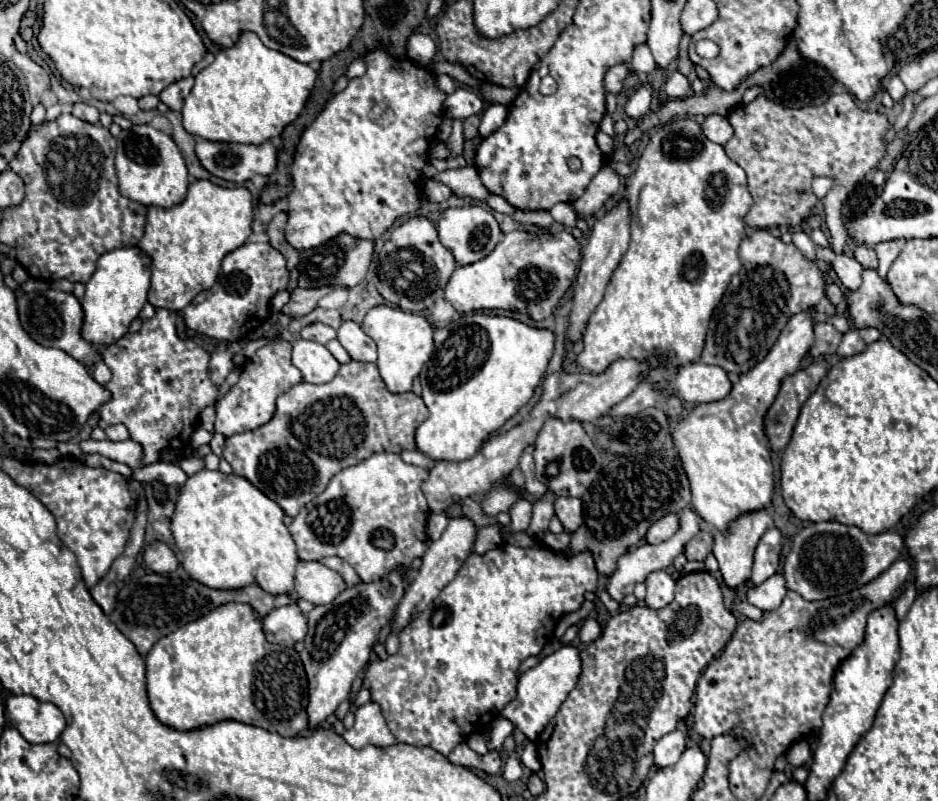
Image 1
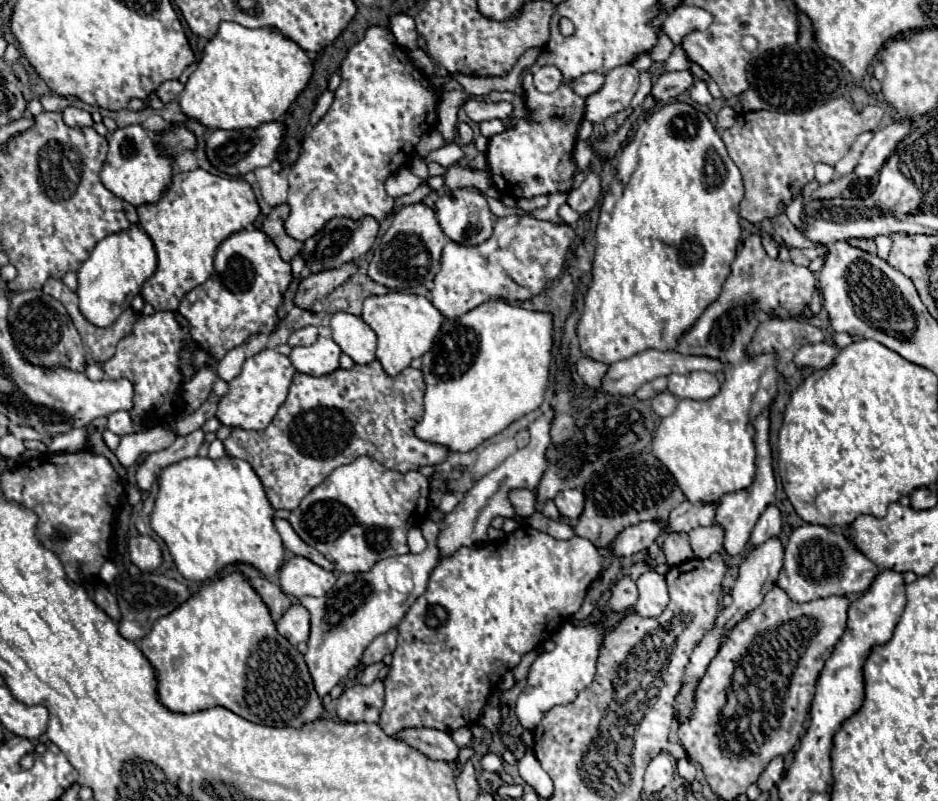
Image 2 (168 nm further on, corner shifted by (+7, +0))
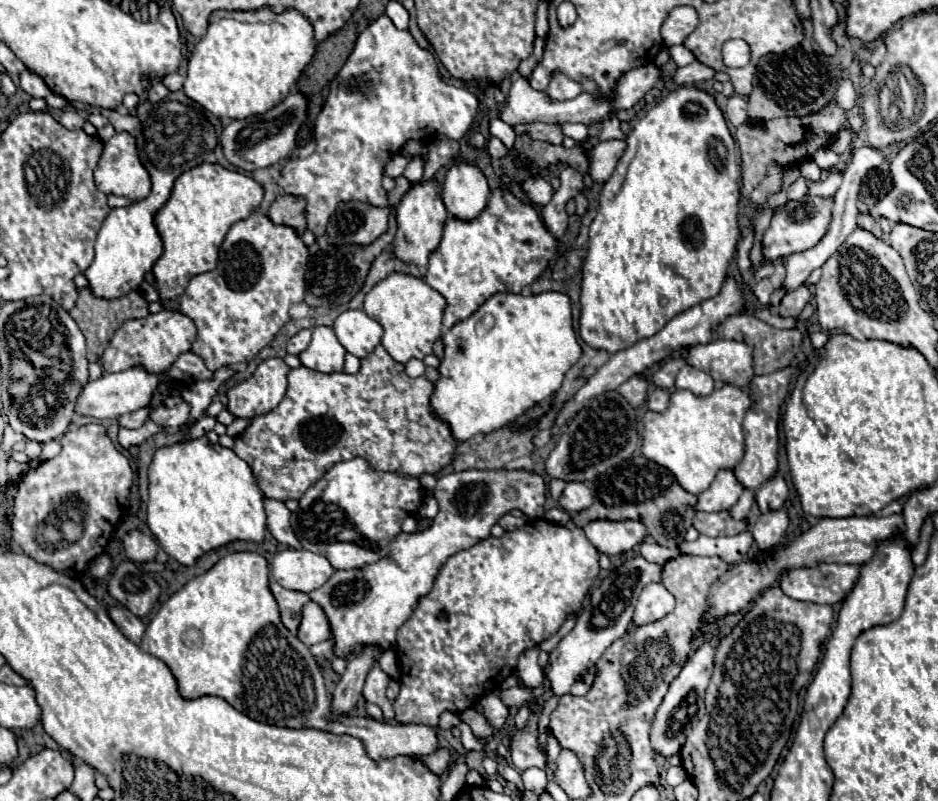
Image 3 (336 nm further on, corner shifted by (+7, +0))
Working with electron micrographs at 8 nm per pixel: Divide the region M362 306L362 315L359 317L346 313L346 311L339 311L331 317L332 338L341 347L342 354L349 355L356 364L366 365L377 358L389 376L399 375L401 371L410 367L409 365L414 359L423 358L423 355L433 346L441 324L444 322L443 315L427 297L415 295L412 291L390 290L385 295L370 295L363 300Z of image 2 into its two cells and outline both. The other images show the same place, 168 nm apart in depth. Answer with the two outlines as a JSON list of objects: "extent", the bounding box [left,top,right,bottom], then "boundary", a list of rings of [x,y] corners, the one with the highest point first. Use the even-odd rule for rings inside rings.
[{"extent":[361,290,444,376],"boundary":[[[390,290],[385,295],[370,295],[363,300],[363,311],[361,318],[377,335],[376,358],[382,363],[382,368],[385,369],[389,376],[396,376],[410,367],[410,363],[418,357],[423,358],[433,346],[433,343],[438,335],[441,324],[444,322],[444,317],[439,313],[433,303],[423,295],[415,295],[412,291],[399,292]]]},{"extent":[330,311,377,365],"boundary":[[[346,311],[335,313],[330,319],[332,338],[358,365],[366,365],[376,358],[377,335],[361,316]]]}]

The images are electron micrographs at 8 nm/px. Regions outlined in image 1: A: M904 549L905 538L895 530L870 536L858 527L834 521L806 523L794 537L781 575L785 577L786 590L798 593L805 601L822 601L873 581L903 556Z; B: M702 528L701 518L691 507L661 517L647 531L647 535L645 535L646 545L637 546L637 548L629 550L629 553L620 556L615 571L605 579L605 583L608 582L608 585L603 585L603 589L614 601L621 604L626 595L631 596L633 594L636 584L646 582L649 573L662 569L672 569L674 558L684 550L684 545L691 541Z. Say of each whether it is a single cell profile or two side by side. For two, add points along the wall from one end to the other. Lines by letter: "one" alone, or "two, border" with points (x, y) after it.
A: one
B: two, border (678, 511), (679, 527), (676, 531), (666, 540), (656, 544), (647, 544)

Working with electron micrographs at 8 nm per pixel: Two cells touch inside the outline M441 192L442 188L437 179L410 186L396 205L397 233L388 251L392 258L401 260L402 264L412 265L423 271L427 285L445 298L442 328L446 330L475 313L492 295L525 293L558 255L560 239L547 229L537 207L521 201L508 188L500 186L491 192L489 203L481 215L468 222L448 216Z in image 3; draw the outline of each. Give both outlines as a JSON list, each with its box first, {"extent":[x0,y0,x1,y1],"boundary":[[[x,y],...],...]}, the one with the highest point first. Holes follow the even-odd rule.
[{"extent":[388,179,448,272],"boundary":[[[434,179],[422,185],[411,185],[403,195],[395,208],[397,233],[388,250],[392,258],[401,260],[402,264],[419,268],[423,272],[426,270],[431,253],[441,242],[445,222],[448,219],[441,192],[441,185],[438,184],[437,179]]]},{"extent":[423,187,560,330],"boundary":[[[497,187],[489,198],[487,207],[473,221],[459,221],[448,216],[441,242],[431,253],[429,264],[423,273],[424,281],[445,298],[443,310],[443,330],[467,319],[475,313],[489,297],[497,293],[522,294],[543,275],[547,266],[558,255],[560,239],[553,235],[542,221],[539,209],[533,204],[521,201],[508,188]]]}]

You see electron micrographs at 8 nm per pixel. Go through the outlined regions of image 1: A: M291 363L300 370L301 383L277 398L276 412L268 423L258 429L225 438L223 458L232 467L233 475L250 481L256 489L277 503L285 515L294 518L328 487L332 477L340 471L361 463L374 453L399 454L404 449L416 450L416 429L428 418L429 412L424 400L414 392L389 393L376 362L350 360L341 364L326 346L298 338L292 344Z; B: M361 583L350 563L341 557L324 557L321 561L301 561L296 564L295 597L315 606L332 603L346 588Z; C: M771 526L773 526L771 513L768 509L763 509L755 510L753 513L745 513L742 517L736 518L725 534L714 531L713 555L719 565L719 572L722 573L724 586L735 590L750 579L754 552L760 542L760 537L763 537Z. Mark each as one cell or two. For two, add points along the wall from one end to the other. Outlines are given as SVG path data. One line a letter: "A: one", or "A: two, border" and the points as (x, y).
A: two, border (341, 364), (336, 374), (326, 382), (312, 383), (302, 380)
B: two, border (320, 561), (333, 568), (341, 576), (347, 587)
C: one

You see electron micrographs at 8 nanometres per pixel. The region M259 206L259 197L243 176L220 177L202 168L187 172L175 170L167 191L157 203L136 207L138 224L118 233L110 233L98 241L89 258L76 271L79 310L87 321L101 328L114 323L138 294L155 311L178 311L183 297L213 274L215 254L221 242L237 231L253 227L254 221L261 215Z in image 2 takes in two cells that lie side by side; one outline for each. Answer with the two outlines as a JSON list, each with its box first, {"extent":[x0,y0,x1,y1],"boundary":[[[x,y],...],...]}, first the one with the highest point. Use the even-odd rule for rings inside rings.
[{"extent":[136,168,261,311],"boundary":[[[202,168],[187,172],[175,170],[167,191],[157,203],[145,203],[136,207],[138,225],[151,237],[157,253],[156,271],[145,280],[140,296],[150,303],[155,311],[178,311],[183,297],[197,285],[205,283],[213,274],[215,254],[221,242],[237,231],[253,227],[254,221],[261,215],[259,206],[259,197],[243,176],[220,177]]]},{"extent":[76,224,157,328],"boundary":[[[133,224],[118,233],[110,233],[109,236],[104,237],[95,244],[89,258],[82,263],[79,271],[76,271],[78,278],[76,294],[78,296],[79,310],[81,310],[87,321],[93,323],[93,325],[101,328],[109,327],[131,305],[134,297],[140,294],[145,280],[153,276],[156,268],[157,253],[153,240],[138,224]]]}]

